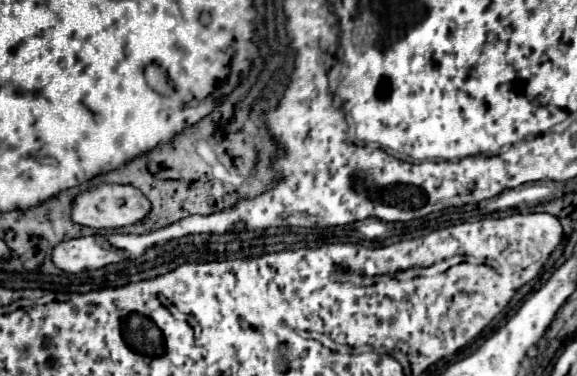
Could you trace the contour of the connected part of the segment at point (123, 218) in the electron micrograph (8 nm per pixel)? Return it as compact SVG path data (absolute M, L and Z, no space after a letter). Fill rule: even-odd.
M96 184L86 192L80 192L72 200L72 222L90 228L120 228L142 220L150 210L150 202L144 194L130 186L120 184Z

